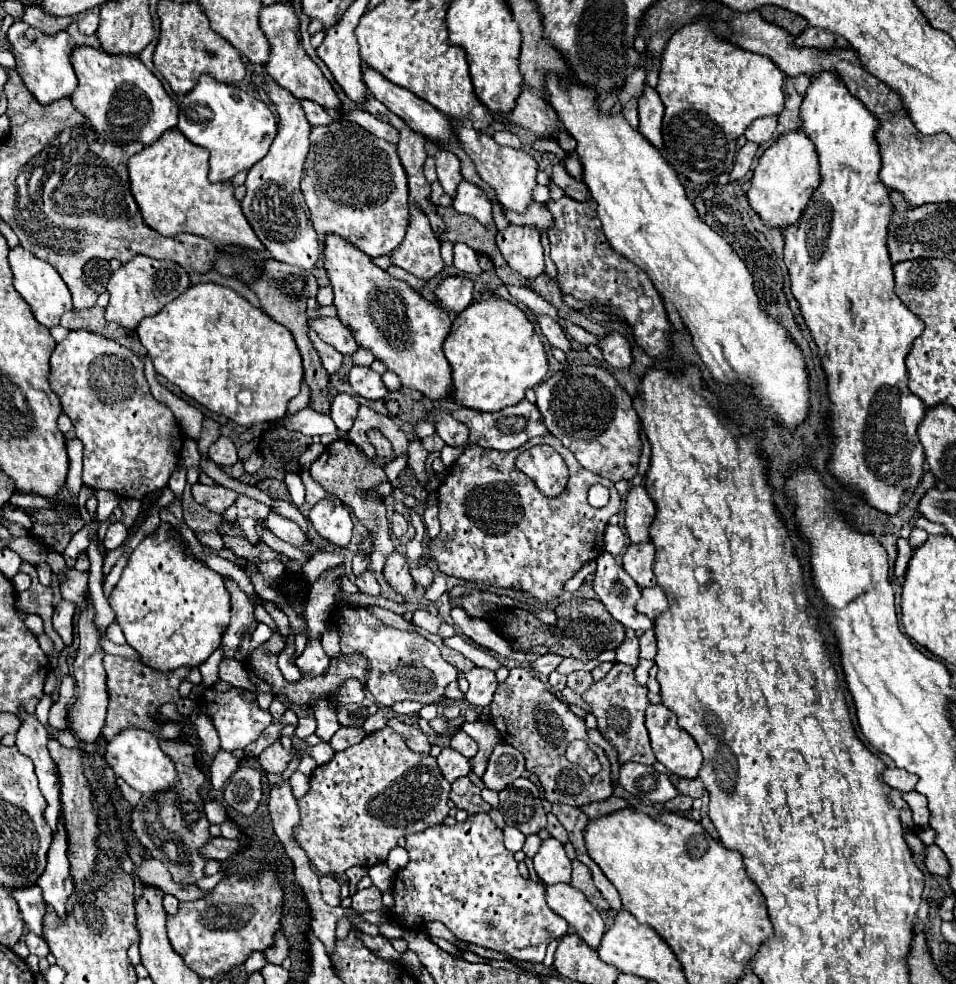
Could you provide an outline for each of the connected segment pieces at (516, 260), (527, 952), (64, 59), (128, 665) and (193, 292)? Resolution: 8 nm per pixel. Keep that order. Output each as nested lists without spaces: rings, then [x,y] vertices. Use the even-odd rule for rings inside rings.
[[[506,226],[506,236],[498,234],[496,244],[506,262],[516,268],[524,278],[536,278],[544,272],[544,252],[540,232],[530,226]]]
[[[488,814],[470,816],[466,822],[454,826],[438,824],[424,832],[408,834],[406,850],[410,860],[406,868],[396,872],[392,886],[392,915],[400,920],[400,926],[414,930],[428,922],[442,922],[456,934],[456,938],[464,942],[504,952],[506,956],[524,962],[542,962],[548,942],[568,934],[568,922],[554,914],[546,904],[546,886],[540,882],[524,880],[518,874],[518,862],[514,860],[514,854],[504,848],[502,830],[490,820]]]
[[[14,22],[8,30],[8,40],[12,44],[12,54],[16,58],[16,72],[22,78],[22,84],[28,88],[28,92],[42,104],[48,106],[60,98],[70,98],[72,92],[78,86],[76,74],[72,70],[70,64],[70,52],[72,52],[72,44],[68,42],[70,36],[68,34],[54,34],[48,36],[32,26],[28,26],[26,22]]]
[[[104,656],[104,670],[106,670],[106,686],[108,686],[108,716],[106,724],[102,728],[102,736],[106,740],[114,738],[118,730],[124,730],[124,726],[136,726],[136,728],[148,728],[154,736],[158,736],[160,724],[150,718],[150,714],[158,714],[158,706],[166,702],[178,702],[178,686],[188,676],[188,668],[180,668],[168,674],[160,674],[140,662],[126,660],[122,656]]]
[[[198,282],[190,284],[176,300],[168,302],[158,314],[144,318],[136,334],[144,344],[154,370],[166,380],[174,382],[186,396],[194,398],[204,408],[222,414],[236,424],[252,426],[258,422],[270,422],[282,418],[286,404],[300,392],[302,384],[302,358],[288,328],[274,322],[260,308],[254,308],[246,298],[232,288]]]

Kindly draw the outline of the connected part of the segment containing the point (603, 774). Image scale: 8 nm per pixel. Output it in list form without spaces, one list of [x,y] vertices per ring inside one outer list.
[[[512,668],[508,678],[502,684],[498,684],[494,700],[490,704],[490,720],[498,728],[500,738],[524,754],[526,770],[538,776],[540,786],[544,790],[544,798],[548,802],[584,806],[584,804],[606,800],[608,796],[612,796],[610,762],[602,748],[592,744],[602,764],[602,770],[596,776],[590,776],[578,764],[568,762],[566,746],[576,738],[584,742],[588,740],[586,724],[584,720],[576,718],[570,712],[568,704],[558,700],[532,670]]]

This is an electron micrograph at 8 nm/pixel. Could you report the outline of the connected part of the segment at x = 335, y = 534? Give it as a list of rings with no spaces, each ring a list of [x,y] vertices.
[[[326,496],[312,506],[308,520],[324,540],[342,548],[348,546],[354,522],[344,504],[336,504],[330,496]]]

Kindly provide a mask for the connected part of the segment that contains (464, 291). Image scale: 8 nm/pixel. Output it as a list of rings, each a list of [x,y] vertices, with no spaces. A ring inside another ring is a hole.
[[[452,276],[446,278],[438,288],[436,288],[436,296],[440,300],[440,304],[448,310],[448,312],[462,312],[466,310],[466,306],[472,302],[474,296],[474,284],[468,278],[460,278],[460,276]]]

